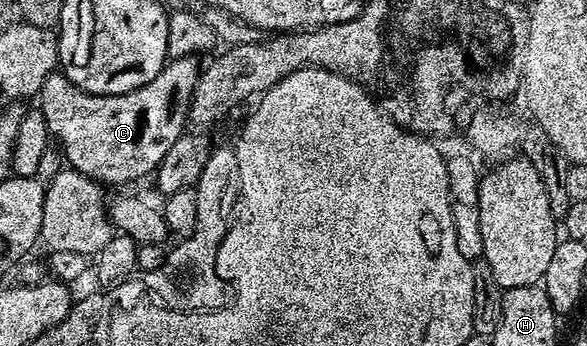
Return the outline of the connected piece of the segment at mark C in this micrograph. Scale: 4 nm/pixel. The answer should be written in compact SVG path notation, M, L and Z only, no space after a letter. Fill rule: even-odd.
M179 56L170 59L164 70L147 86L131 90L127 94L114 96L92 96L90 92L76 86L65 77L65 73L56 70L46 78L39 93L39 110L49 127L49 135L55 141L64 163L70 168L87 174L87 178L96 180L102 186L109 184L129 184L132 180L141 180L145 175L156 173L163 154L175 146L180 136L186 135L189 118L189 103L197 85L199 64L193 56Z

